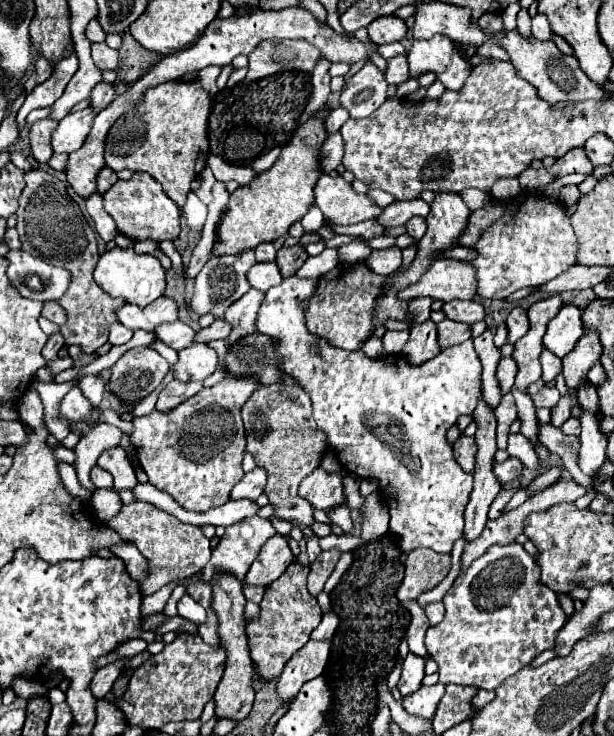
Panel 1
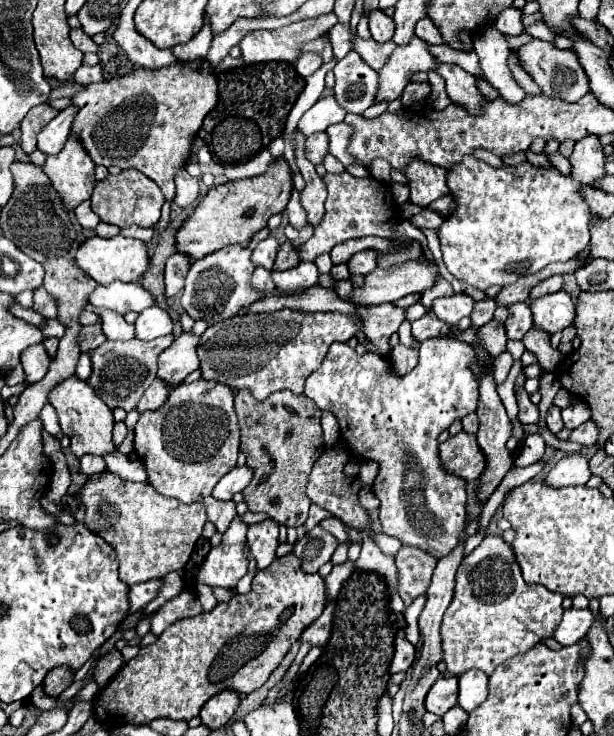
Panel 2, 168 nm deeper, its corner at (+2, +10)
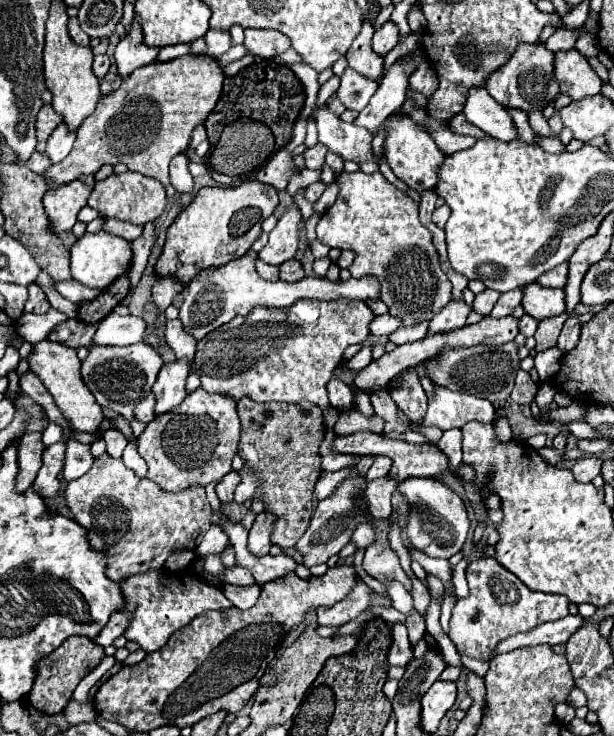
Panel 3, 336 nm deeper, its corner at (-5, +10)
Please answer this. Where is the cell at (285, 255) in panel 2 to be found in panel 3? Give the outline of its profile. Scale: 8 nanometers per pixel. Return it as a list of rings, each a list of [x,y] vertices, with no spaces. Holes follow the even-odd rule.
[[[295,258],[283,262],[279,268],[281,268],[281,280],[285,280],[285,282],[297,282],[299,278],[305,278],[301,262]]]

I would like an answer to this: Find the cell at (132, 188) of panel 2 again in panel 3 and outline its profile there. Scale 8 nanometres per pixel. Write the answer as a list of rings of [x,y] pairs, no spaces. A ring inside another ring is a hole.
[[[125,172],[125,174],[111,174],[107,180],[97,182],[87,204],[95,208],[103,218],[115,218],[121,222],[143,226],[147,222],[155,222],[165,212],[167,194],[165,186],[159,180],[147,178],[139,172]]]

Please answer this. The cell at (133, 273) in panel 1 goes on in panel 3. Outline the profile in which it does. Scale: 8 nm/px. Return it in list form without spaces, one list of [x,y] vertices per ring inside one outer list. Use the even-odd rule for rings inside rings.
[[[105,230],[97,234],[85,234],[75,242],[71,248],[71,274],[75,280],[83,282],[89,288],[107,288],[111,286],[119,276],[129,272],[133,264],[133,248],[131,242],[119,236],[111,236]]]

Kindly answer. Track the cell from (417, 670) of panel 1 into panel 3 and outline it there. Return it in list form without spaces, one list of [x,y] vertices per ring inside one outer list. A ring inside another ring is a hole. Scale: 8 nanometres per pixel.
[[[395,624],[391,628],[391,632],[393,632],[393,644],[391,644],[387,660],[391,666],[403,666],[405,668],[413,660],[413,646],[409,642],[407,628],[405,628],[405,624]]]

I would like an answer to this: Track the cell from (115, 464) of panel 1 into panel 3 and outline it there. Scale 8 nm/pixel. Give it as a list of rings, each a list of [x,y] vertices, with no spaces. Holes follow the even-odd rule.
[[[43,340],[33,346],[33,354],[29,356],[29,368],[41,378],[47,392],[53,396],[57,408],[61,410],[63,418],[69,422],[71,430],[101,434],[99,424],[103,422],[103,408],[95,402],[93,394],[85,388],[85,382],[81,378],[81,360],[77,358],[77,352],[73,348],[63,346],[59,342]]]

